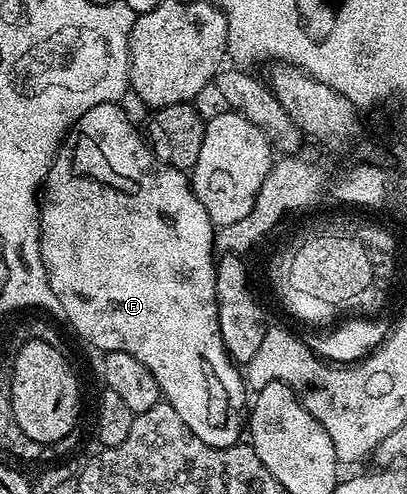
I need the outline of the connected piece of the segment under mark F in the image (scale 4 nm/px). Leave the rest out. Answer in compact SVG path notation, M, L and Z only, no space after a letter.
M122 103L98 104L93 106L73 125L63 140L59 152L55 156L53 166L47 179L43 181L41 199L39 201L39 241L41 242L41 262L45 266L45 274L49 278L49 286L53 294L57 294L57 302L61 302L62 319L71 323L71 328L87 344L99 348L100 353L120 352L133 354L137 362L145 362L149 374L157 378L160 397L181 414L181 422L201 438L209 446L228 448L240 443L245 432L245 413L249 408L249 389L245 376L237 367L227 348L223 345L219 329L219 307L215 293L215 268L217 252L215 247L216 225L212 224L209 214L205 214L205 206L197 198L191 188L191 181L186 171L169 166L155 157L151 145L135 129L133 121L127 117Z

